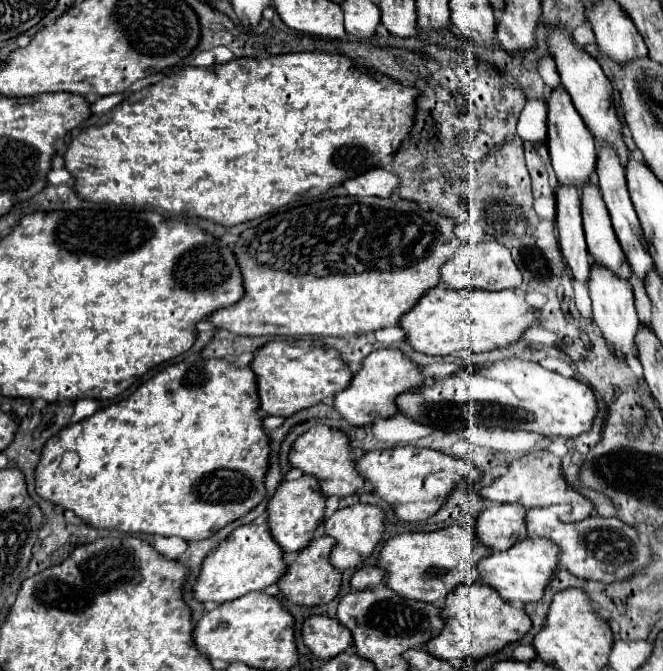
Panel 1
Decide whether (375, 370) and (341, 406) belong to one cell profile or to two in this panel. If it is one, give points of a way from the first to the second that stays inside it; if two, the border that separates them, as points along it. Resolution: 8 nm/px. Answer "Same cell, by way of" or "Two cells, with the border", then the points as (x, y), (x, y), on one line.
Same cell, by way of (364, 385)

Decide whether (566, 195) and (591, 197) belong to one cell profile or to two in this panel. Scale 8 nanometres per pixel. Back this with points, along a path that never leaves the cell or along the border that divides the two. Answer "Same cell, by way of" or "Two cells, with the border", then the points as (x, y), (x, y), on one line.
Two cells, with the border (580, 190), (582, 223), (587, 248), (589, 254), (591, 255), (592, 261)

